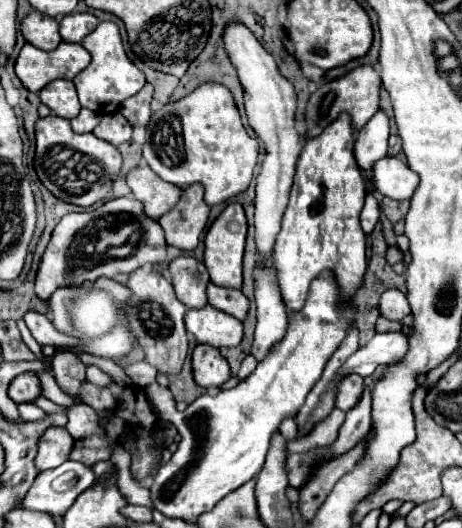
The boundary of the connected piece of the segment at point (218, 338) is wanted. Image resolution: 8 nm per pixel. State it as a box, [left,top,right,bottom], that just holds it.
[185,305,243,349]

